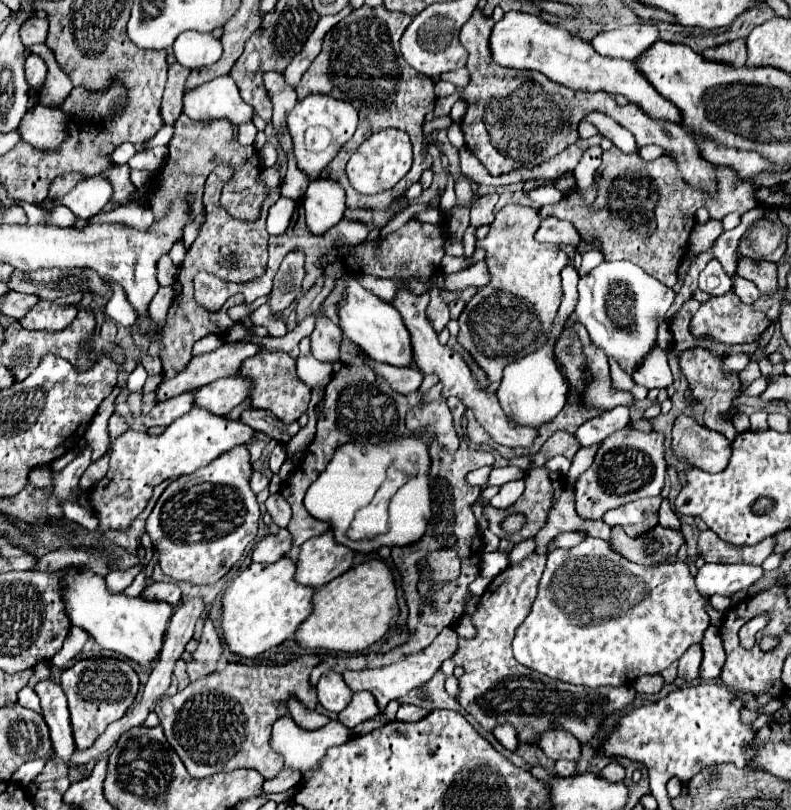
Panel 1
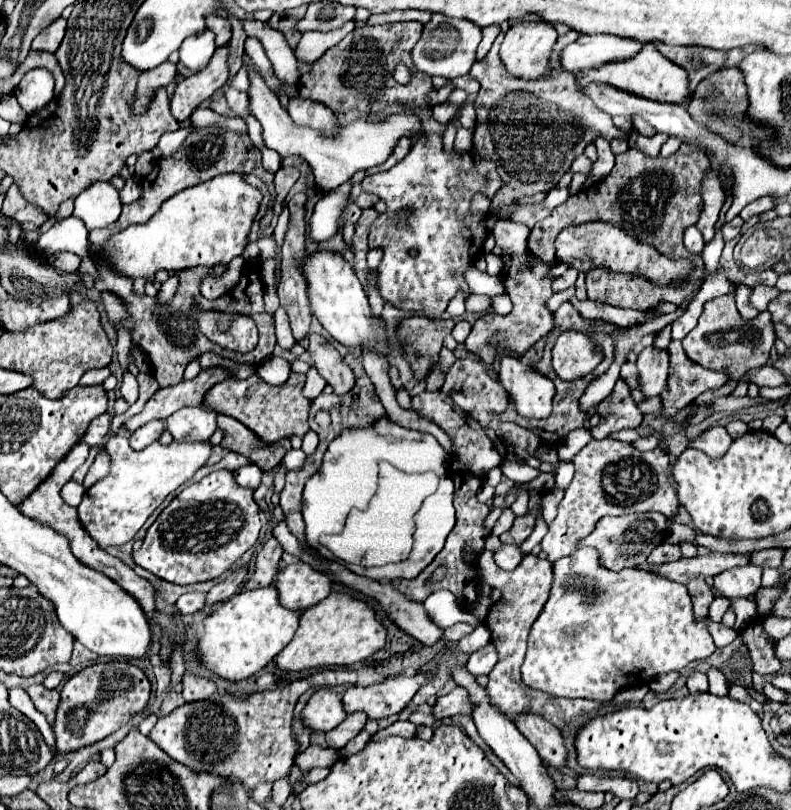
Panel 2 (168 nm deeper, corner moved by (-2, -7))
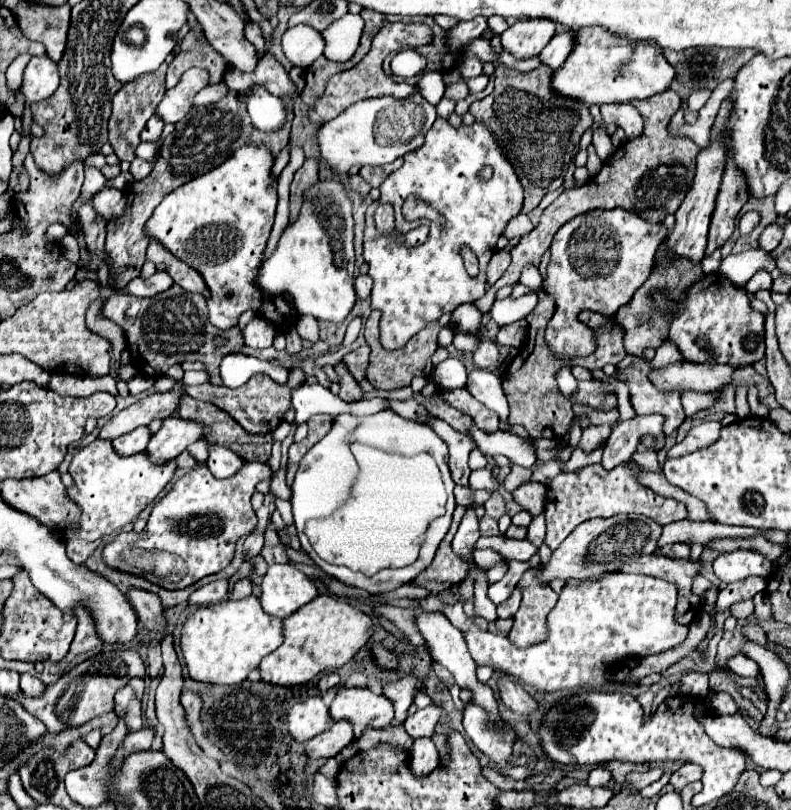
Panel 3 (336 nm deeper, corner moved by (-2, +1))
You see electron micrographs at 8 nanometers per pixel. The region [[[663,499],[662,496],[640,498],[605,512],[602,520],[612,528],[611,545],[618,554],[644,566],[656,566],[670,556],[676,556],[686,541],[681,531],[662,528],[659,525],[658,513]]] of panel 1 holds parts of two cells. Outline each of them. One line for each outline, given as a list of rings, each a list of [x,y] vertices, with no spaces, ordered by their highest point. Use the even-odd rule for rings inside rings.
[[[654,496],[628,502],[605,512],[602,520],[612,529],[620,526],[627,536],[639,538],[659,525],[658,513],[663,499],[662,496]]]
[[[657,525],[639,538],[631,538],[623,528],[612,529],[611,545],[618,554],[644,566],[656,566],[666,559],[676,556],[679,548],[685,543],[681,531],[662,528]]]

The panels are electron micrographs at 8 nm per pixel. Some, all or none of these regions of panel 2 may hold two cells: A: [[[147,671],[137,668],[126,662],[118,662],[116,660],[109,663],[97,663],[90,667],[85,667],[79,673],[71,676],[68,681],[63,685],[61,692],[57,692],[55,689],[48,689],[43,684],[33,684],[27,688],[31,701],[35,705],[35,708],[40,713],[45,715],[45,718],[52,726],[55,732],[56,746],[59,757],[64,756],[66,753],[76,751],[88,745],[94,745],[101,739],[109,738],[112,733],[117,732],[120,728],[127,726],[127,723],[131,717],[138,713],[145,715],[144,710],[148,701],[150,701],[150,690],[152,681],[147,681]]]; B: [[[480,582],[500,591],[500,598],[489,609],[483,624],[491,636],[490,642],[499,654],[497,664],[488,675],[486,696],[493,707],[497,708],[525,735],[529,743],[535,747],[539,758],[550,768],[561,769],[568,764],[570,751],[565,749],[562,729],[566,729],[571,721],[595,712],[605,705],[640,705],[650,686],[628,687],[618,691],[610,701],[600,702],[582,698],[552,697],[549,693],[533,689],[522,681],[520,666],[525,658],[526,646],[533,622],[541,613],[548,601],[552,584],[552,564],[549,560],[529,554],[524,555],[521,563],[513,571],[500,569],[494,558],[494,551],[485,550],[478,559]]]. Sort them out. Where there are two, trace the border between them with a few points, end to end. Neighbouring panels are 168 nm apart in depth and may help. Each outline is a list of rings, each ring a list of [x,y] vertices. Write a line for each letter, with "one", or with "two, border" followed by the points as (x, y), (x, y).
A: two, border (60, 693), (55, 720), (52, 726)
B: two, border (514, 722), (522, 713), (533, 712), (549, 720), (560, 730)

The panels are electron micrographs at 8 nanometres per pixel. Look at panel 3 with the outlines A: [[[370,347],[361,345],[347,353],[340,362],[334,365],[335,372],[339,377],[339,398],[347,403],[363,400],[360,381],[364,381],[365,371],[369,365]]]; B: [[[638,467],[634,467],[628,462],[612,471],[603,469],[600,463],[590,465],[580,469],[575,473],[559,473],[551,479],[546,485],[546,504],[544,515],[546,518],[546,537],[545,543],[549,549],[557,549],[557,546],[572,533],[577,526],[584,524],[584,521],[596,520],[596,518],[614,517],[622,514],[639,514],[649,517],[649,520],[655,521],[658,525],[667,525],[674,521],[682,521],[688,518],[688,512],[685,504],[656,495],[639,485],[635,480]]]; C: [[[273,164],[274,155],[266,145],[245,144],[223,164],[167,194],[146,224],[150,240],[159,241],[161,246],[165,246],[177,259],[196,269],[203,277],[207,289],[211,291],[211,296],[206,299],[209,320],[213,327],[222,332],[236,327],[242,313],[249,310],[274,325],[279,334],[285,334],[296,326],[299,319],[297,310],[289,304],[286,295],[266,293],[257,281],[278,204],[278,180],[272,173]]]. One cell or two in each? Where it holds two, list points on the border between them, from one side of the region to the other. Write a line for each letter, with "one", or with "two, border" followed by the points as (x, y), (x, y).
A: two, border (340, 362), (348, 372), (358, 382)
B: one
C: one

